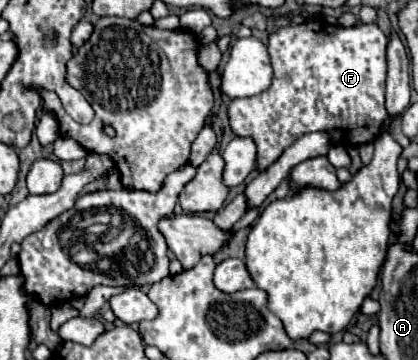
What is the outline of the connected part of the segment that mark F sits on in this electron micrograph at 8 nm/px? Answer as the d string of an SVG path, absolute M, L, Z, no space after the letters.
M312 19L312 21L306 21L306 23L300 23L300 25L294 25L294 27L282 27L278 29L276 33L270 35L270 41L268 41L268 53L270 53L270 61L272 61L272 67L274 67L274 77L272 77L272 85L260 93L260 95L254 95L254 97L246 97L246 99L232 99L230 105L228 105L228 119L230 119L230 127L234 131L234 135L244 135L244 137L252 137L256 147L258 147L258 169L264 171L272 161L276 161L282 151L294 143L298 137L306 135L306 133L312 133L312 131L326 131L332 139L334 139L334 145L360 145L364 141L374 141L380 131L382 131L382 121L388 117L388 111L386 111L386 99L384 99L384 93L386 93L386 35L380 31L380 27L376 23L370 23L370 25L354 25L354 27L340 27L340 25L328 25L328 23L322 23L324 19Z

